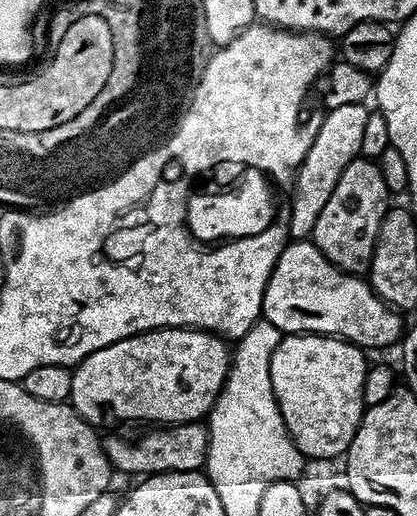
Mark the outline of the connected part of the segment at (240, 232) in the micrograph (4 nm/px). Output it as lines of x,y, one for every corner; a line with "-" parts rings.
244,167
241,172
232,189
216,193
195,192
189,196
185,223
188,231
200,242
211,244
241,239
267,231
273,226
274,199
268,185
269,178
264,171
253,167

